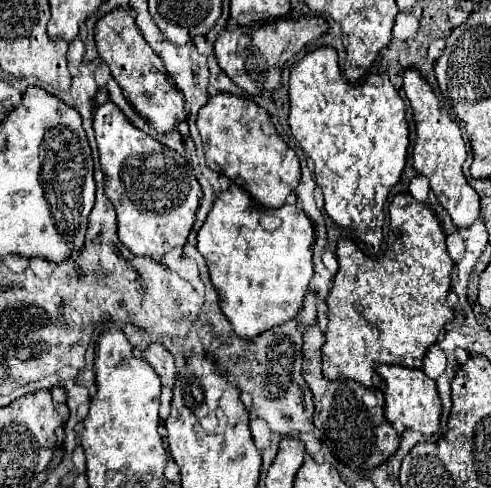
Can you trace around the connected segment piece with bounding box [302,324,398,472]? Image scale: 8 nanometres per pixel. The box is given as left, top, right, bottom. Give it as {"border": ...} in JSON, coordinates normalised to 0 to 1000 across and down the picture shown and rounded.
{"border":[[[644,664],[623,672],[619,680],[619,754],[615,770],[623,787],[635,799],[640,811],[640,873],[656,885],[660,910],[672,918],[680,939],[705,955],[713,955],[725,967],[758,963],[770,951],[778,951],[794,930],[811,918],[811,889],[794,873],[794,865],[782,857],[782,820],[770,803],[770,828],[762,836],[749,836],[737,824],[737,811],[745,795],[729,787],[725,779],[664,779],[656,766],[656,719],[662,689],[652,680]]]}

